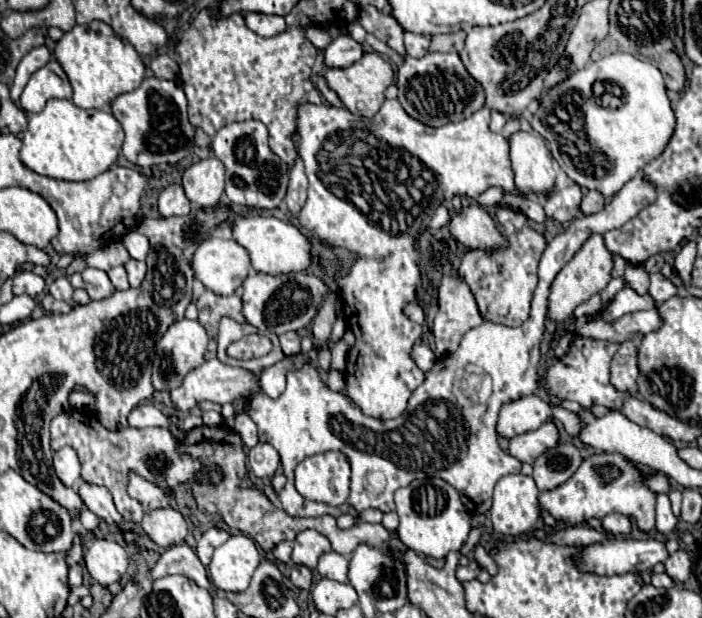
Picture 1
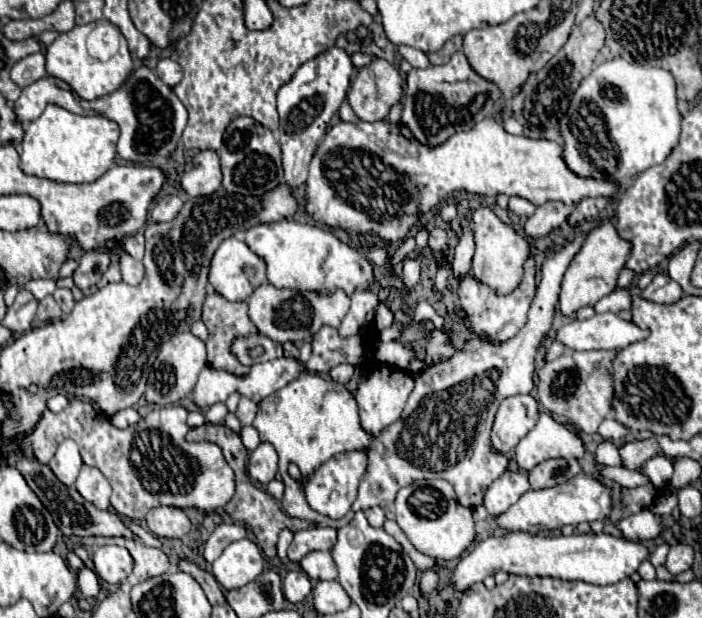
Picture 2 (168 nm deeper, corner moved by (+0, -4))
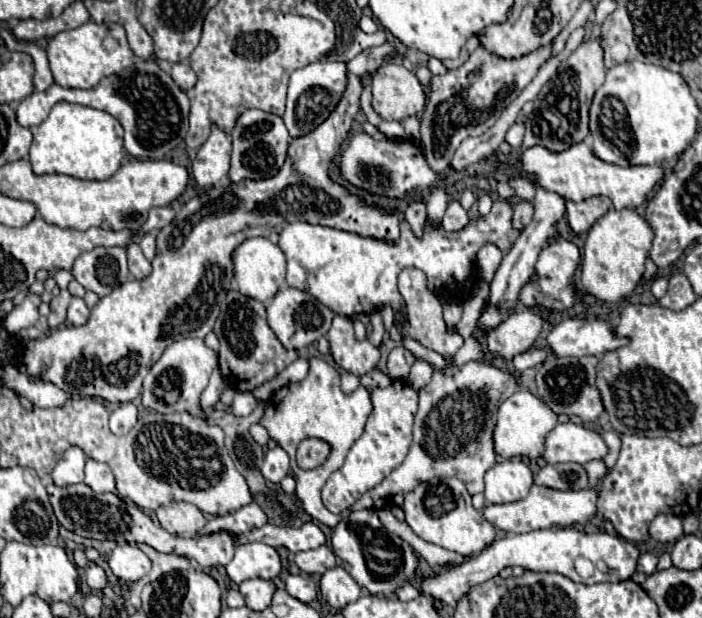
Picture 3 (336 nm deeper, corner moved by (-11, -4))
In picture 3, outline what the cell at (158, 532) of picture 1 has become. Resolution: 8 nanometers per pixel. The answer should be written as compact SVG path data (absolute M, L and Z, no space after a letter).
M169 502L157 510L159 524L173 534L197 534L207 524L203 512L187 502Z

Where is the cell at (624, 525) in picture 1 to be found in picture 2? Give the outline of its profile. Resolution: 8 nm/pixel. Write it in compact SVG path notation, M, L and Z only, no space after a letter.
M644 510L644 512L632 514L632 516L620 518L620 520L616 522L616 526L618 526L618 530L624 534L624 538L634 540L634 542L656 538L656 536L662 532L660 516L652 514L650 510Z

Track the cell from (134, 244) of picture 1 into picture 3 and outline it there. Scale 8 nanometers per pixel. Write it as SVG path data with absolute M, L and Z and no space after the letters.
M143 234L139 238L139 246L141 246L145 258L153 260L153 256L155 256L155 234Z

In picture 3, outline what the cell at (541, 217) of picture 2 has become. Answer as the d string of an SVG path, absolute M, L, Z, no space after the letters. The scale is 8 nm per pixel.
M543 186L535 188L535 216L531 220L531 224L523 230L523 234L517 238L517 242L513 244L513 248L509 252L503 254L503 260L493 276L493 280L489 282L489 308L485 308L479 316L479 328L487 334L489 330L493 330L495 326L499 326L509 312L517 306L519 302L519 290L527 284L527 280L531 278L531 274L535 272L535 262L539 258L539 250L545 246L545 242L555 234L557 230L557 222L565 216L565 200L549 190L543 190Z

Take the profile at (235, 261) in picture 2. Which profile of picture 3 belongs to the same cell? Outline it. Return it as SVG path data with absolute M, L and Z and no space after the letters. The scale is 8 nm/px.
M249 238L249 240L245 240L235 250L233 262L235 262L235 280L239 284L239 292L249 296L249 298L255 298L259 302L273 298L277 294L279 286L285 282L285 254L269 238Z

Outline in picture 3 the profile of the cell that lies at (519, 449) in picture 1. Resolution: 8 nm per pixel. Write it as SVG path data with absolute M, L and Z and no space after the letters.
M557 424L549 436L543 460L555 462L577 462L587 464L591 460L603 460L609 448L599 434L579 424Z

